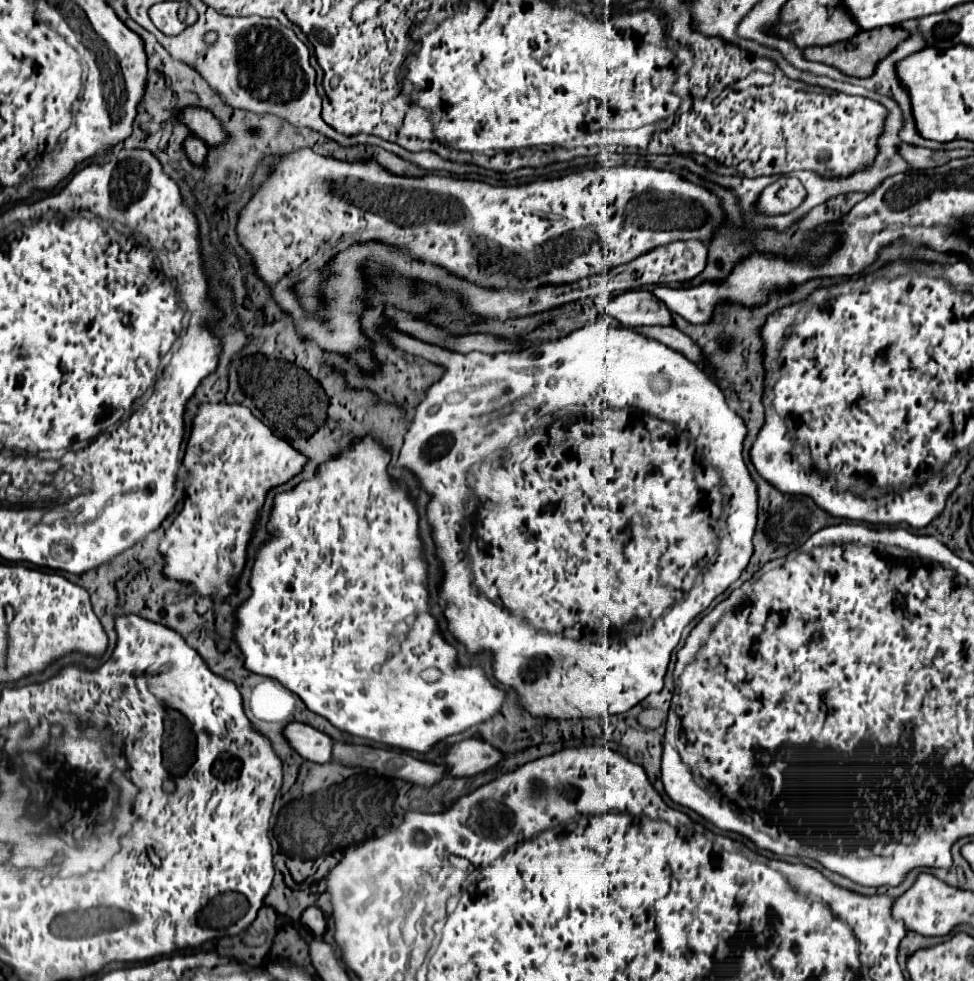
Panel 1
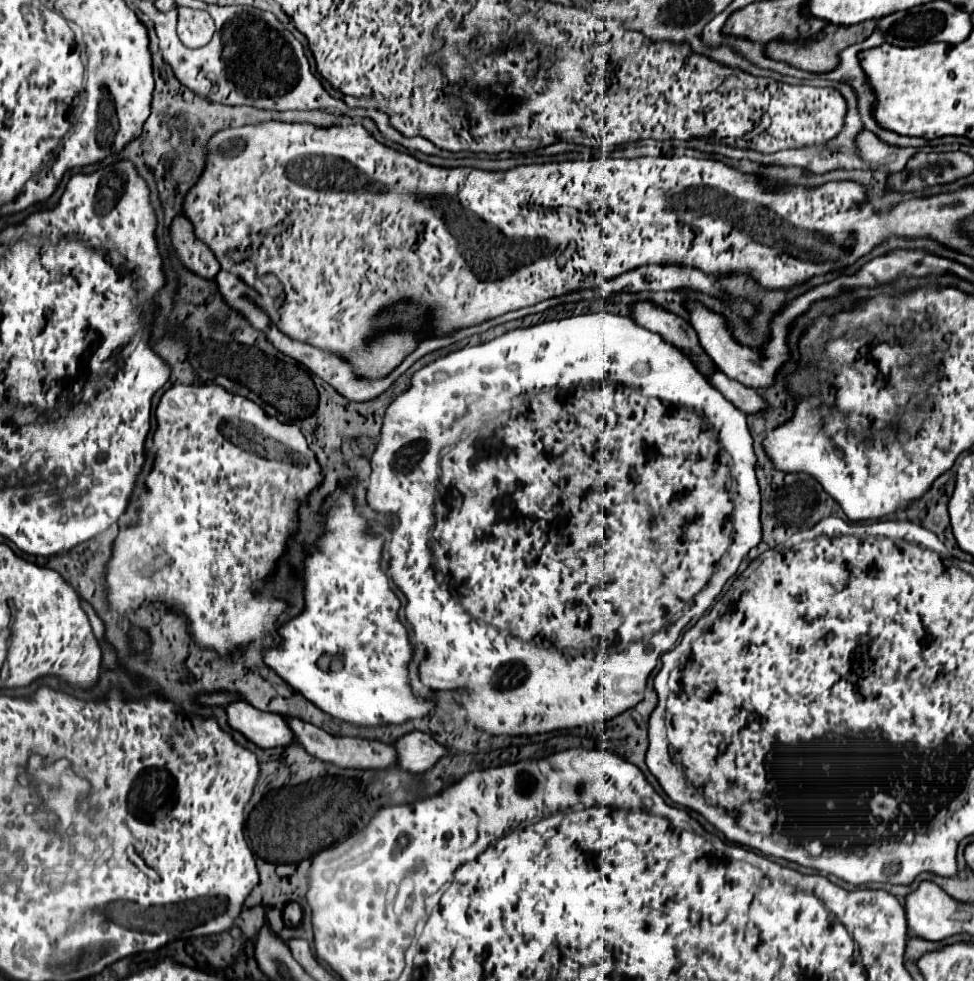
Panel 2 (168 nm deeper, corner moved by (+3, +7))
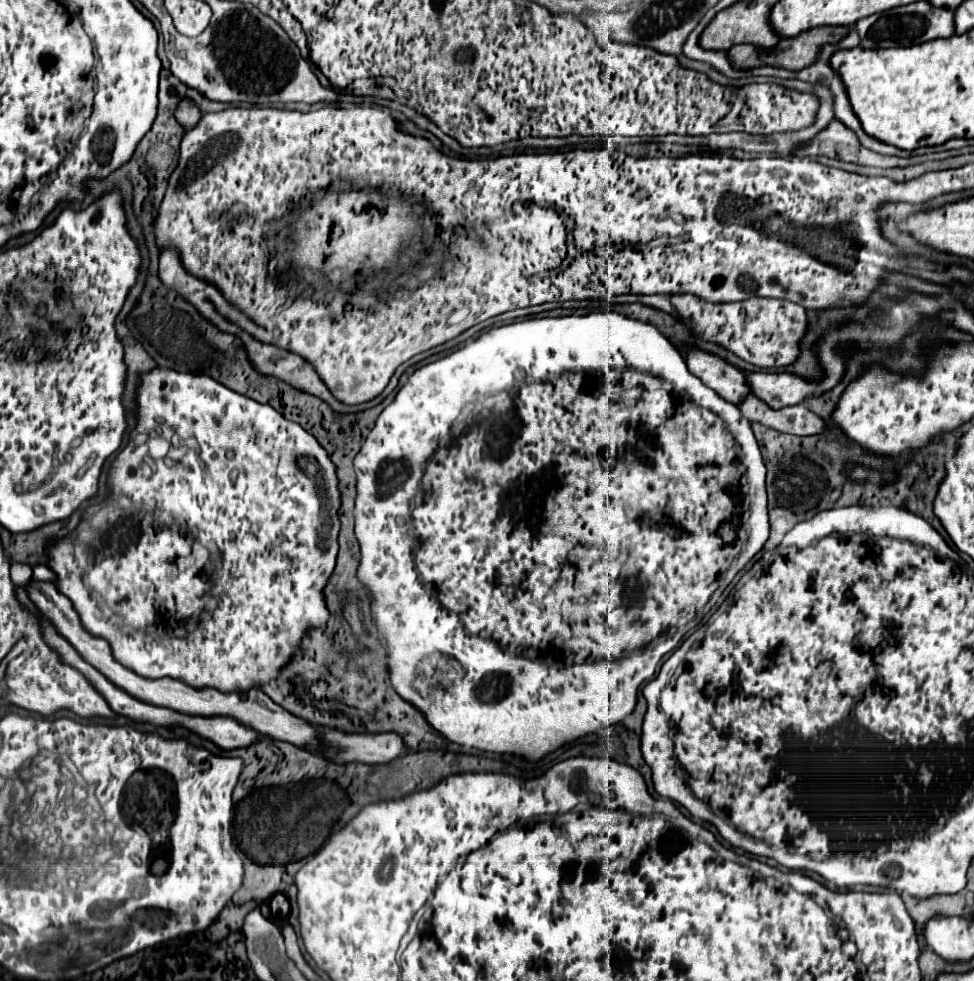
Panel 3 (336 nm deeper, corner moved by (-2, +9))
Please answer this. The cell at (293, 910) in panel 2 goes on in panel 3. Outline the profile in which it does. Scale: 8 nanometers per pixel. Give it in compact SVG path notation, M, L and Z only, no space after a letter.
M276 893L272 899L270 899L270 913L274 917L286 917L290 911L290 905L288 905L288 899L282 895L282 893Z

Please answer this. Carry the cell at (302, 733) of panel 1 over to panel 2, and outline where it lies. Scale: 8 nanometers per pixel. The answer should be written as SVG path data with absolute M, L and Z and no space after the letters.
M233 701L227 705L229 725L241 731L257 747L287 747L295 743L293 731L287 719L277 713L263 713L245 701Z

